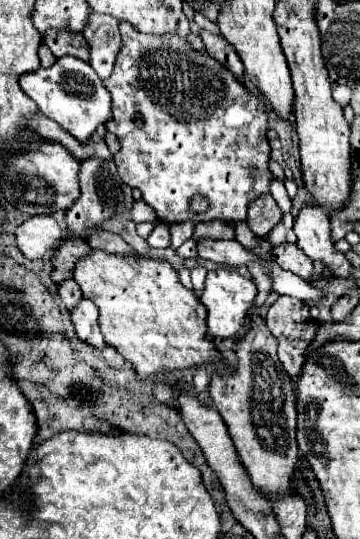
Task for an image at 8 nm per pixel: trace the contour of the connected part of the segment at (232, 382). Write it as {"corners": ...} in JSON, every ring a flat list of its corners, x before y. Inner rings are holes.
{"corners":[[265,193,263,197,257,197,255,201,251,201,251,209,247,209,247,225,255,233,255,237,261,239,261,243,253,251,257,259,247,263,247,269,253,275,253,281,257,285,257,297,255,297,255,305,251,305,251,317,249,317,251,327,233,345,233,351,239,361,237,367,229,375,213,373,211,383,209,383,213,405,221,413,229,429,229,435,235,441,239,459,245,465,253,485,261,489,265,497,269,497,271,493,291,489,293,469,299,459,297,439,295,439,297,413,295,413,293,381,283,369,281,361,277,359,277,341,267,329,265,319,259,311,267,295,273,291,269,269,261,263,263,259,269,259,269,253,271,253,271,245,267,245,267,233,271,233,271,229,281,221,281,217,283,217,283,211,279,209,279,205,275,205,275,199,271,197,271,193]]}

